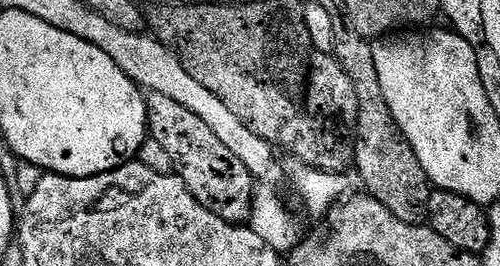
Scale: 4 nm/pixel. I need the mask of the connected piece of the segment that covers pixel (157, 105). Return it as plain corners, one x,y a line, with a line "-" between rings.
149,93
148,128
151,141
162,144
166,152
170,152
170,160
178,171
178,177
188,185
188,191
196,197
198,204
214,216
233,224
244,224
252,217
254,201
254,179
252,173
210,132
210,124
206,120
198,120
190,108
182,108
178,100
170,100
170,96

